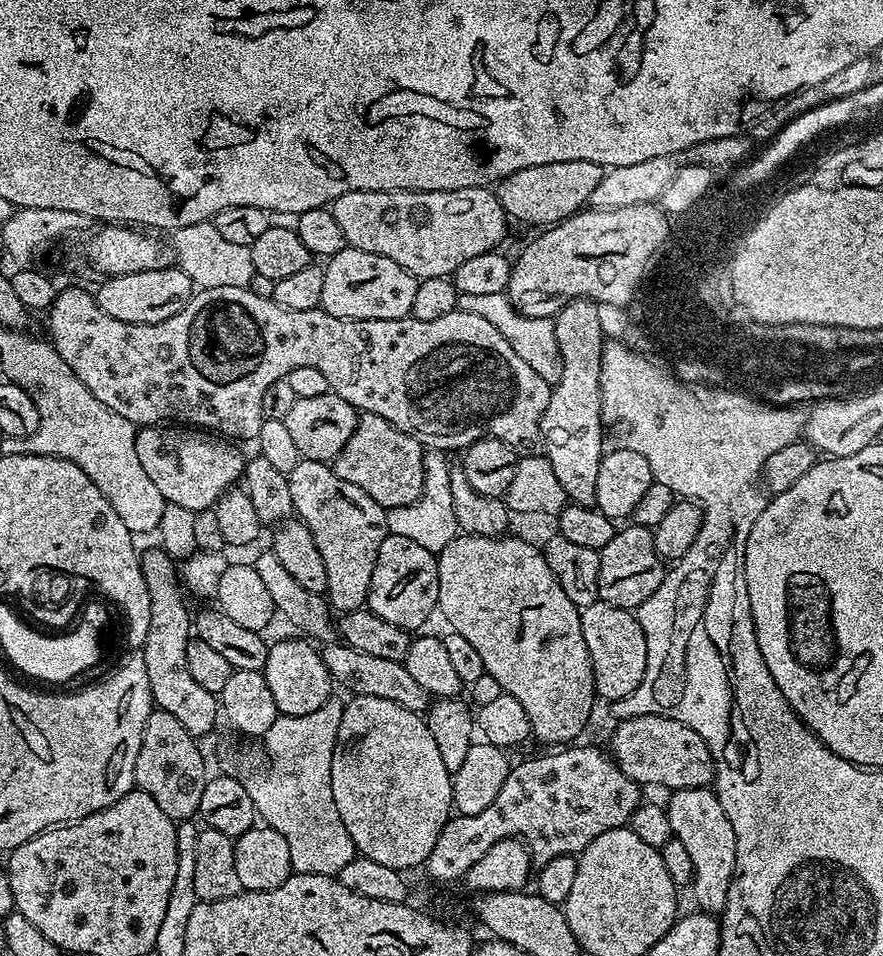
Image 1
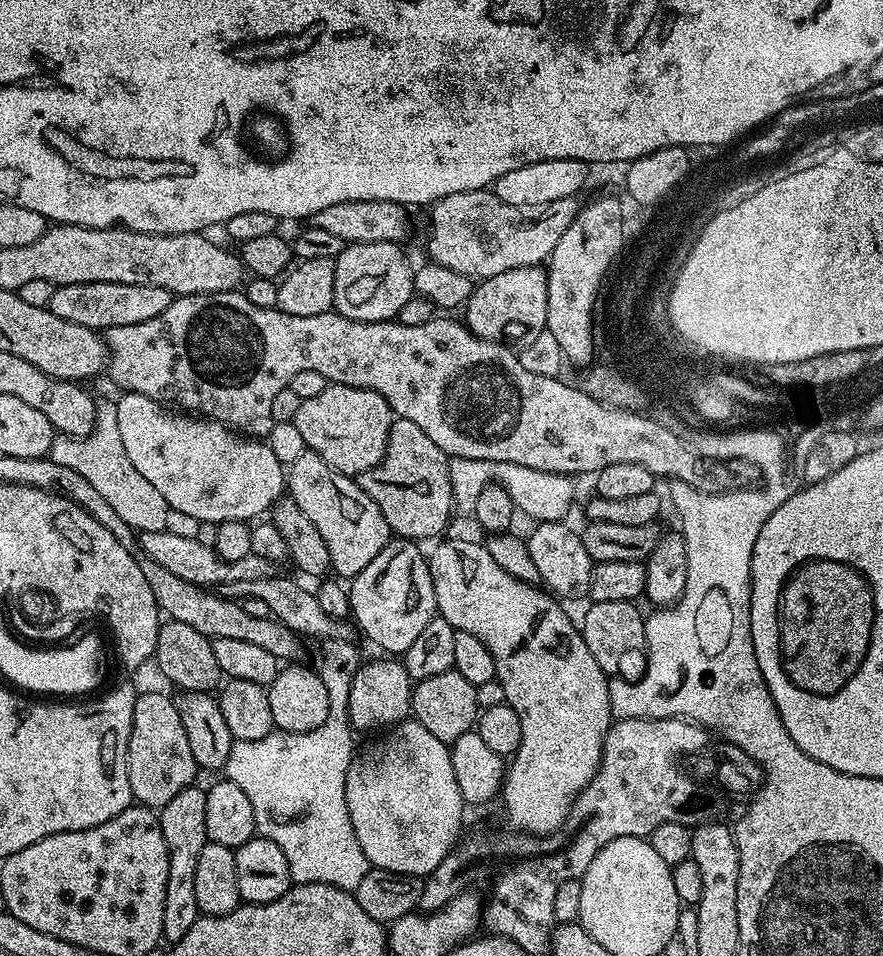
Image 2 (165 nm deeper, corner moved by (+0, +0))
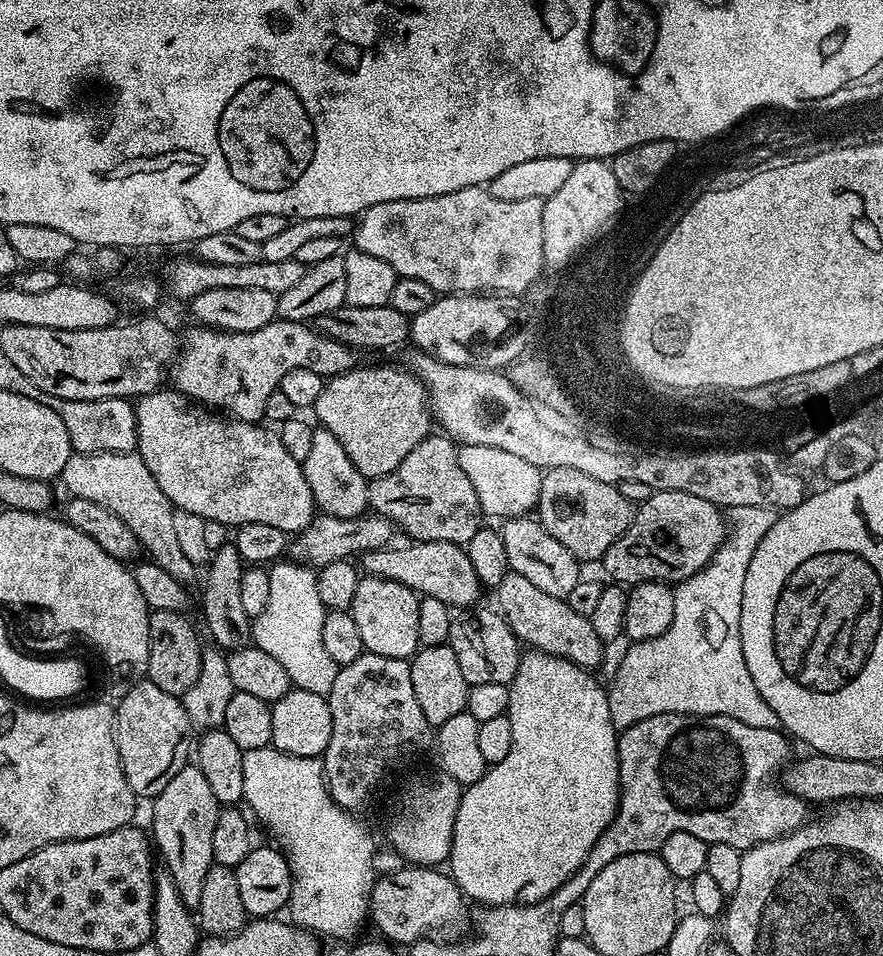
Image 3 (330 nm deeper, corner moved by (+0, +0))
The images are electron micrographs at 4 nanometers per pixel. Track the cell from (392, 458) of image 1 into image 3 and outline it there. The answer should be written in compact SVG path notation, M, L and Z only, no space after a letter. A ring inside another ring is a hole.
M429 434L425 440L418 442L390 474L382 474L368 486L368 507L375 515L385 516L392 521L397 529L400 528L413 541L429 540L430 542L450 542L467 546L470 538L478 534L482 527L482 513L478 494L474 494L474 486L462 466L458 462L458 448L447 435Z

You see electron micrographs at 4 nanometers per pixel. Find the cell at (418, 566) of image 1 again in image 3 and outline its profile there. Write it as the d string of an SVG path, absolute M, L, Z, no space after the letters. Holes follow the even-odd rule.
M365 575L358 582L358 590L354 590L350 609L364 643L364 651L399 660L415 656L420 644L421 607L421 597L402 582Z

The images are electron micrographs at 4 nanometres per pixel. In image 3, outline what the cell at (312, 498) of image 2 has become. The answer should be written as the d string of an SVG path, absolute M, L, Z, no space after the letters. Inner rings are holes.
M319 426L313 427L314 439L310 442L310 450L302 462L306 483L312 491L312 503L325 516L334 518L354 518L363 516L369 511L369 481L360 473L358 466L350 462L346 450L342 450L342 442L330 434L330 430Z

